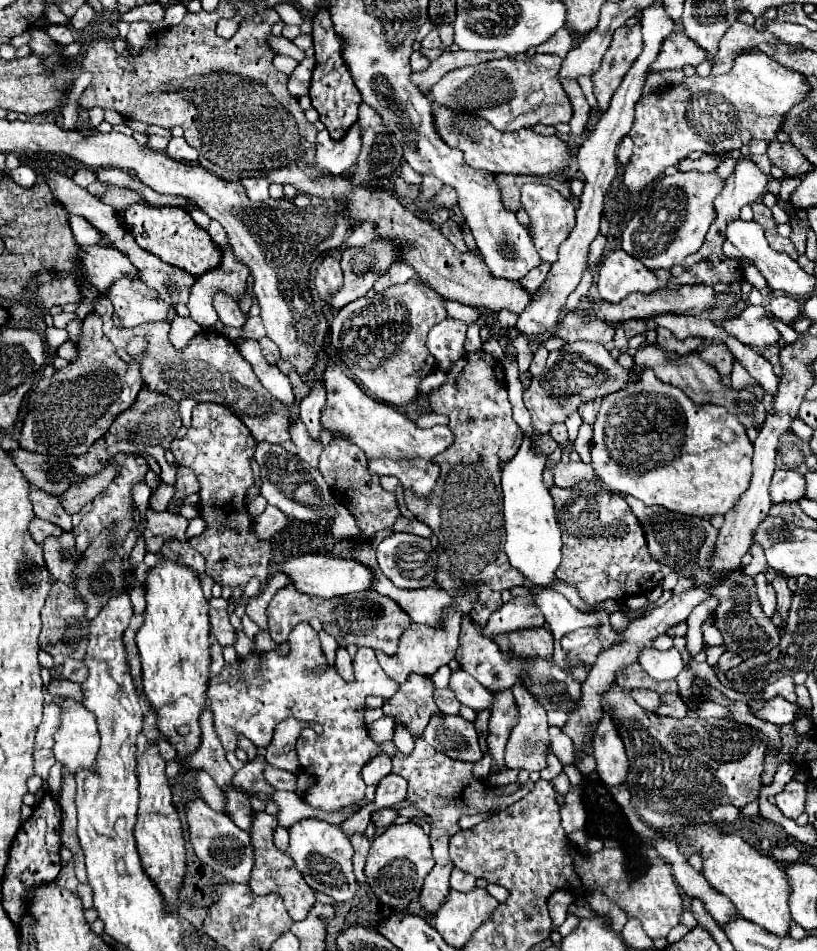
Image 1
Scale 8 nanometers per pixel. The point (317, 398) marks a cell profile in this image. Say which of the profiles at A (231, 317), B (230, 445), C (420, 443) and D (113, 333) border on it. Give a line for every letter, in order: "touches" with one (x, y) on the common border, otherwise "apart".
A: apart
B: apart
C: touches (324, 403)
D: touches (302, 397)

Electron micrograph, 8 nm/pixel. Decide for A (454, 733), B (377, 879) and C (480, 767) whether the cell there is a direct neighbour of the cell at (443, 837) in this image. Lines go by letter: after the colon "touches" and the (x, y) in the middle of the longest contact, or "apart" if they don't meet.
A: touches (444, 754)
B: touches (431, 868)
C: touches (475, 774)

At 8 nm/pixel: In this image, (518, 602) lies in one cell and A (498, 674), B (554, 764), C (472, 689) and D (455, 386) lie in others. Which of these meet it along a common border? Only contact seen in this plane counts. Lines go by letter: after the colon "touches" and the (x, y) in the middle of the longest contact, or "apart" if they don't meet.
A: touches (483, 634)
B: apart
C: apart
D: touches (489, 617)

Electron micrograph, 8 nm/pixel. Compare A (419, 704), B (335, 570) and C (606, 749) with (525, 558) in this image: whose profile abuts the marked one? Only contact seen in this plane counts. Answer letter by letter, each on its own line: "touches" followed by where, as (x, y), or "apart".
A: apart
B: apart
C: apart

